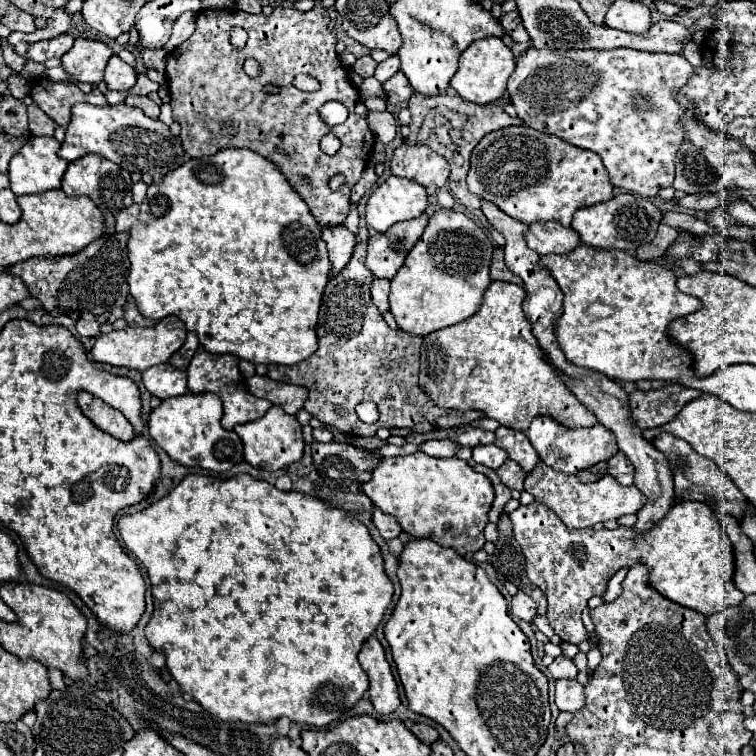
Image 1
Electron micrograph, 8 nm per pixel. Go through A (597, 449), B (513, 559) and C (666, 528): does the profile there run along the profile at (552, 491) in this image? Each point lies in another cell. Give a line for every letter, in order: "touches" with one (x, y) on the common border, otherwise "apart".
A: touches (556, 470)
B: apart
C: touches (560, 518)

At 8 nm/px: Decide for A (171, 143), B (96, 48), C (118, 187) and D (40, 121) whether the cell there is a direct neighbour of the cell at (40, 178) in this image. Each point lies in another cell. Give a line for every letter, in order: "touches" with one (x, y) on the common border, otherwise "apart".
A: touches (60, 156)
B: apart
C: touches (63, 174)
D: touches (43, 135)

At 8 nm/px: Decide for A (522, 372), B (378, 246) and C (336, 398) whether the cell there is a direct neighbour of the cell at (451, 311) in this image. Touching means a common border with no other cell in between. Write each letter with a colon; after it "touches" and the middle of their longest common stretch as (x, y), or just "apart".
A: touches (466, 318)
B: touches (411, 249)
C: touches (410, 332)

